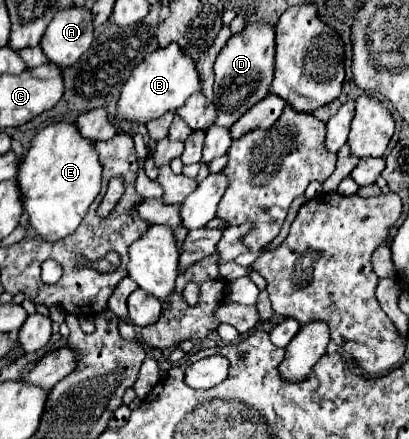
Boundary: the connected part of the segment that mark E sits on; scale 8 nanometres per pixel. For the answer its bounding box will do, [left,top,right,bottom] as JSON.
[18,122,102,240]

